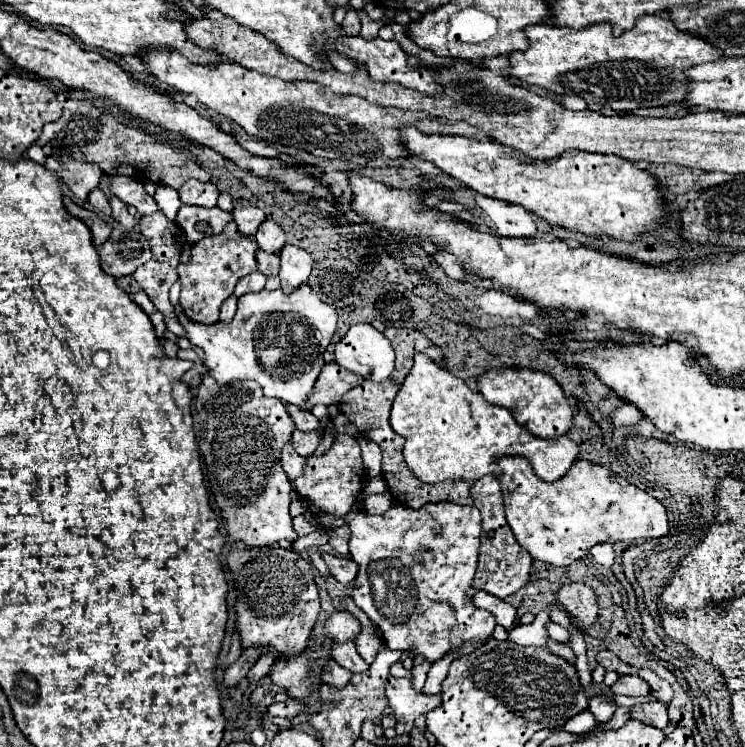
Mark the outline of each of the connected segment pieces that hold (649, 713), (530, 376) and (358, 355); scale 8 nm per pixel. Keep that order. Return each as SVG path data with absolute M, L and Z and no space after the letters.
M652 701L652 703L640 703L636 707L632 707L632 719L638 719L646 725L658 727L658 729L666 729L670 723L666 705L660 701Z
M492 367L478 377L478 391L492 405L506 407L518 425L542 439L566 435L572 425L572 409L554 377L544 371L524 367Z
M358 323L336 343L336 363L368 381L384 381L394 371L394 349L372 325Z

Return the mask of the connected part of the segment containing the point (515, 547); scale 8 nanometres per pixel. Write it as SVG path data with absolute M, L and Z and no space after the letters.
M484 475L470 487L472 505L482 513L482 537L480 537L480 555L478 555L478 569L472 581L474 589L482 589L494 597L508 597L522 589L530 577L532 557L524 547L520 547L512 535L512 529L506 523L504 507L502 507L502 491L500 483L494 475Z

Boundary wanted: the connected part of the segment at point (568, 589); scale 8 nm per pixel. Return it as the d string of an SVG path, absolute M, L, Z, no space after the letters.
M570 583L562 585L556 591L556 599L560 605L564 605L570 619L576 623L580 631L590 629L598 621L598 599L590 585L586 583Z

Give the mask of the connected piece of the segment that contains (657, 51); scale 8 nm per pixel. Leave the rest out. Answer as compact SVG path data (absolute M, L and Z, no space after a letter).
M644 15L636 19L630 31L618 37L612 35L608 23L588 29L552 27L548 23L528 25L526 37L530 41L528 49L508 55L510 75L528 85L538 85L558 95L578 95L588 105L608 105L616 111L684 101L684 71L722 57L720 49L704 39L678 31L674 23L662 15Z

